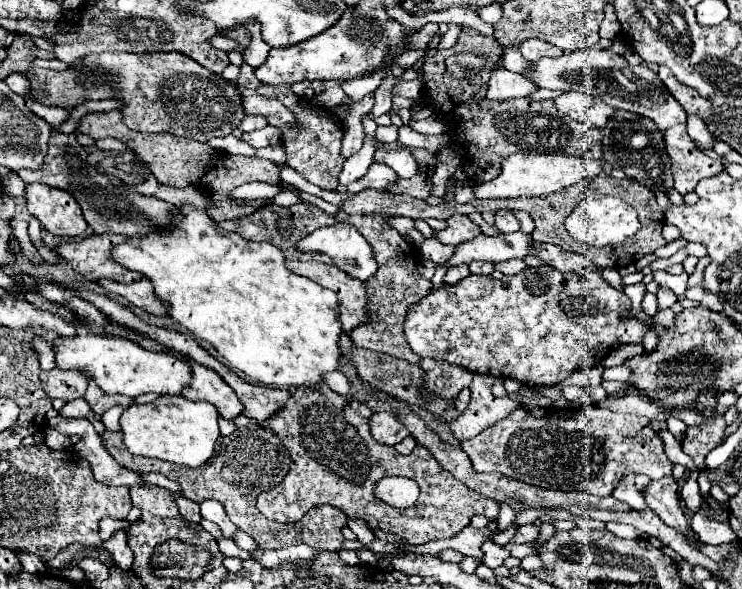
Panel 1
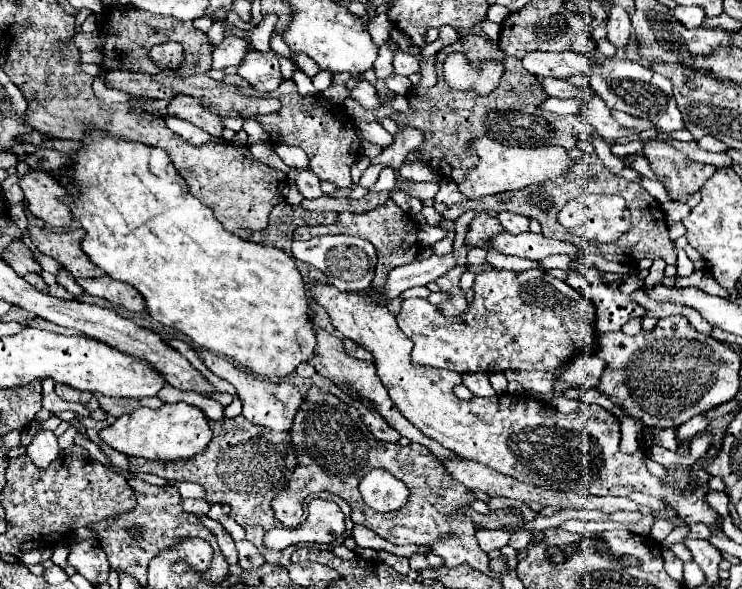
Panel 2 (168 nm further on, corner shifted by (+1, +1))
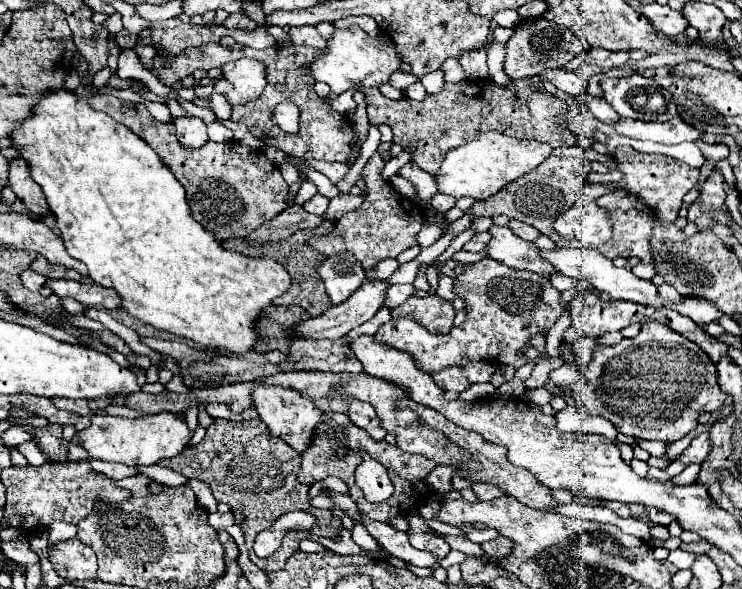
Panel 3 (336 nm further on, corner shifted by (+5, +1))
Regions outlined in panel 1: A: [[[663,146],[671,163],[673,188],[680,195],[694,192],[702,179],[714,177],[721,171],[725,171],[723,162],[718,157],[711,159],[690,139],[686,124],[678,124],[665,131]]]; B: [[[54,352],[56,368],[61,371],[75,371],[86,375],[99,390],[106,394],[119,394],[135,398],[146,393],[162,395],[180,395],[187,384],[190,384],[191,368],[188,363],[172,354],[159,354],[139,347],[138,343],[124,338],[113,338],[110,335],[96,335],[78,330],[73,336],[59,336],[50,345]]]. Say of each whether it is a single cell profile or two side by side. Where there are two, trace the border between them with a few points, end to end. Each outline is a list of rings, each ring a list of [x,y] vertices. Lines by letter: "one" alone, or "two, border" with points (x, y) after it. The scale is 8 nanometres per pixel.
A: one
B: one

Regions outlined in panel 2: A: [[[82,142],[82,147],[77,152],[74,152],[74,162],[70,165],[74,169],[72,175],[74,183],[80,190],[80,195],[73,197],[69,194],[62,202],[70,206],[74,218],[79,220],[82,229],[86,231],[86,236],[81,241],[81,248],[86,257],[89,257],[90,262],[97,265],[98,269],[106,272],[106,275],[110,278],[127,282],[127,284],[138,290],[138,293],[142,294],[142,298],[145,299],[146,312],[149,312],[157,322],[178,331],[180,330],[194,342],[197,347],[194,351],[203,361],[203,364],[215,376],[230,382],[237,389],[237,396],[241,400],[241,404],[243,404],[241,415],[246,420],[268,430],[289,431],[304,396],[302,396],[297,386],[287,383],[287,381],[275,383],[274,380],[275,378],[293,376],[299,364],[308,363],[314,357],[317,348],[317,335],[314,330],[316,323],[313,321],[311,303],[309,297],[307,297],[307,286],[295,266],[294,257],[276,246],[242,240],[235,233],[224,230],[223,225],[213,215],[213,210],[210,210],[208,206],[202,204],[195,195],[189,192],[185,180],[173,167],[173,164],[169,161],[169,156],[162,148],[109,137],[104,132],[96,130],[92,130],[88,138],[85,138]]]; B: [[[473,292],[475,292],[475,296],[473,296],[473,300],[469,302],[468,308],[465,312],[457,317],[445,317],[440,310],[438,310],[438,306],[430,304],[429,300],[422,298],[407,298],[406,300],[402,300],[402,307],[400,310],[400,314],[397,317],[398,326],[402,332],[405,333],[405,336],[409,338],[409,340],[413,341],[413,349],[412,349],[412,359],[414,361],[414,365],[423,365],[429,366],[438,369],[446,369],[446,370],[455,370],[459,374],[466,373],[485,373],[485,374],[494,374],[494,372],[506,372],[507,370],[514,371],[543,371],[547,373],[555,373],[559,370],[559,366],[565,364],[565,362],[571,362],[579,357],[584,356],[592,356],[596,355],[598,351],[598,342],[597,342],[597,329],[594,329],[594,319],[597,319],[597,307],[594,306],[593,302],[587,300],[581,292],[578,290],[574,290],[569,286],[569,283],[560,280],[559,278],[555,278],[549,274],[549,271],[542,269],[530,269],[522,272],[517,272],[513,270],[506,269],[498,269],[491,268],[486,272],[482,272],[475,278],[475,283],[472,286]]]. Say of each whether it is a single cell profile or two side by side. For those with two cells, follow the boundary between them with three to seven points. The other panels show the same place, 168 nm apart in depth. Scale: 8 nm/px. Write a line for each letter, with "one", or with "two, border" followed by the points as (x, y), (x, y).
A: two, border (197, 348), (221, 354), (248, 372), (273, 381)
B: one

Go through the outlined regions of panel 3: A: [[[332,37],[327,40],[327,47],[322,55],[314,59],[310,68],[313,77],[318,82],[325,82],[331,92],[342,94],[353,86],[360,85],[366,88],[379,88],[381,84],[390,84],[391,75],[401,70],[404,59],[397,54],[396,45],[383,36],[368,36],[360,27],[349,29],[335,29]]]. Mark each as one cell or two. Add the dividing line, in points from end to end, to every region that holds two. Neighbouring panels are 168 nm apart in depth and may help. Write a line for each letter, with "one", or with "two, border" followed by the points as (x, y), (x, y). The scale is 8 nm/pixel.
A: one

